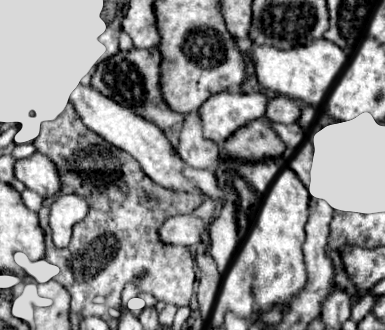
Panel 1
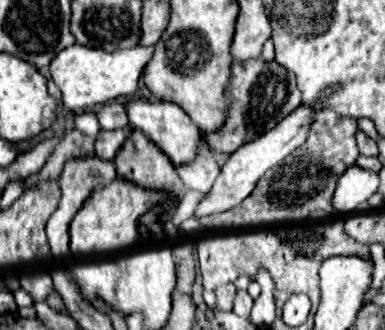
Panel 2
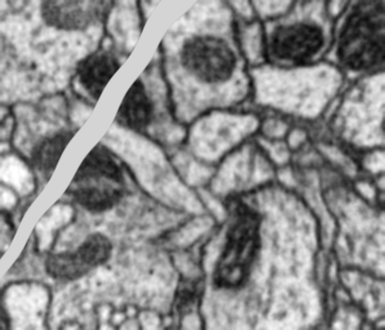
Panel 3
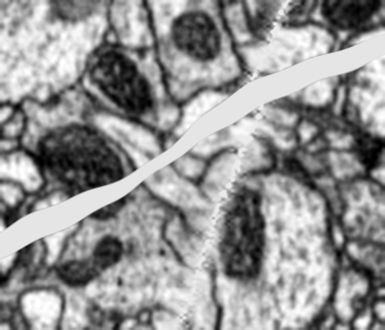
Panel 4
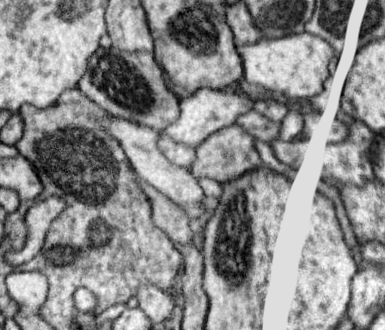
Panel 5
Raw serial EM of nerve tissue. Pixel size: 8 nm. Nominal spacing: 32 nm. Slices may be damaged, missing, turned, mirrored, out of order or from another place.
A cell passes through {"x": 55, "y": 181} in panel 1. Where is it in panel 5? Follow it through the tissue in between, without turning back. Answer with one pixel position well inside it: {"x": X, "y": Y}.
{"x": 18, "y": 174}

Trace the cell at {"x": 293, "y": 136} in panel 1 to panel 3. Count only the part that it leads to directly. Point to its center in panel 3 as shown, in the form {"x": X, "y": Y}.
{"x": 278, "y": 152}

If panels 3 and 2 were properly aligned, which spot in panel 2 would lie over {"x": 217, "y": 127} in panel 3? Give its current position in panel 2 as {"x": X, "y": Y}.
{"x": 172, "y": 125}

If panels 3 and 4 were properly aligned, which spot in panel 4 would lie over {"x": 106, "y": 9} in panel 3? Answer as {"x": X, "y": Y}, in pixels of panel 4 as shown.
{"x": 108, "y": 1}

